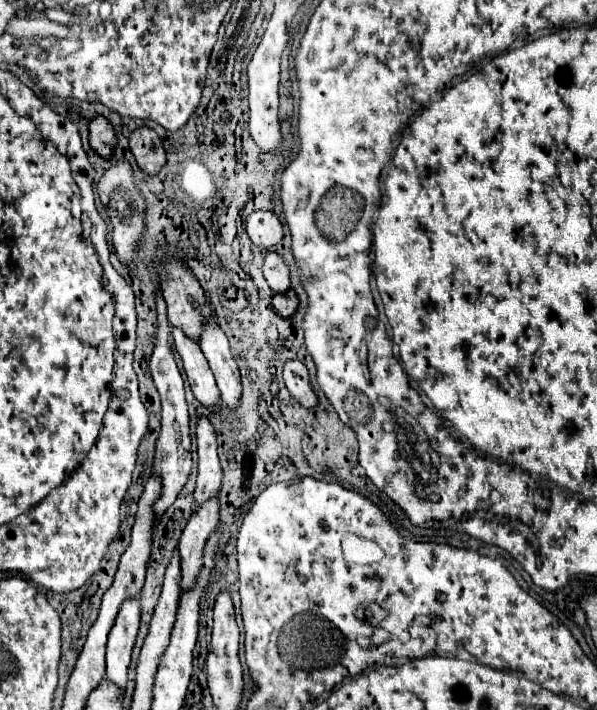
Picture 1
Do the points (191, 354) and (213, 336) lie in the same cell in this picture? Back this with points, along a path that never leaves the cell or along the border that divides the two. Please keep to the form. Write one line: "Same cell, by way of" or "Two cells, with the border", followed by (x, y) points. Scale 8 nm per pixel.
Two cells, with the border (200, 343), (209, 368), (213, 371), (217, 381), (222, 400)

